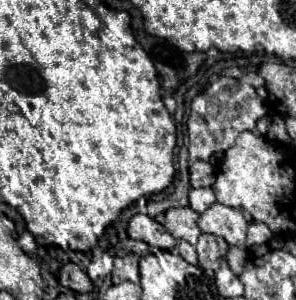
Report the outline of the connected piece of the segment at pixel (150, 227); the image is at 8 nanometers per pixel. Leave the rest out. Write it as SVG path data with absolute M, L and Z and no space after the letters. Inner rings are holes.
M135 214L129 220L129 228L127 228L129 238L133 240L143 240L147 242L151 248L161 248L161 250L171 250L177 246L177 240L165 230L165 226L161 226L157 220L145 216L145 214Z

